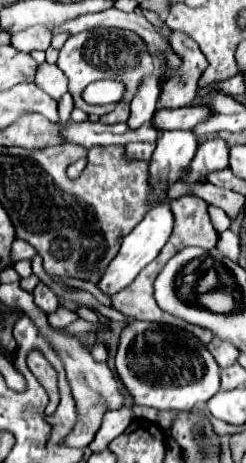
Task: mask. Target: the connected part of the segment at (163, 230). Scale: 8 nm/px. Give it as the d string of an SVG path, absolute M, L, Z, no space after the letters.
M165 203L165 205L159 205L159 207L149 209L149 213L143 217L143 221L123 239L119 253L115 255L115 259L109 263L109 267L105 269L105 273L101 275L101 279L97 281L97 287L105 295L115 295L121 289L125 289L127 285L131 285L133 279L139 275L139 271L145 265L149 265L159 255L159 251L167 243L171 231L173 231L173 213L171 213L169 205Z

